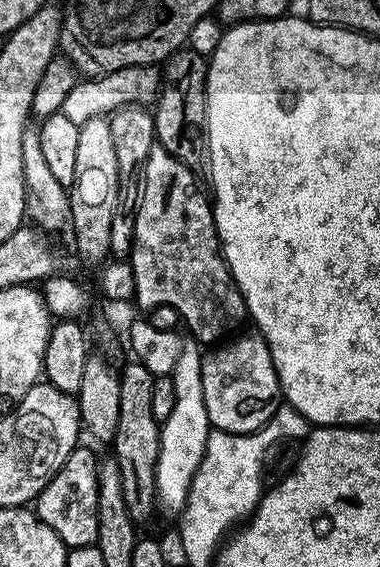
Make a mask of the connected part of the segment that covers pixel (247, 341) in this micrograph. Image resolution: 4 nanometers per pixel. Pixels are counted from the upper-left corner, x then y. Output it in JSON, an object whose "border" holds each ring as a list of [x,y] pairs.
{"border":[[[257,333],[242,334],[211,346],[202,356],[204,405],[208,409],[210,426],[237,435],[247,435],[265,427],[284,399],[276,365],[265,339]]]}

